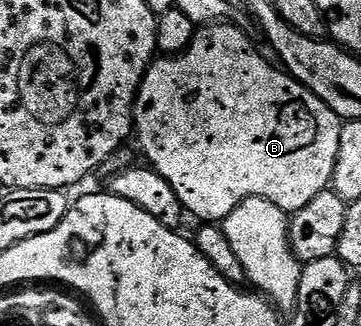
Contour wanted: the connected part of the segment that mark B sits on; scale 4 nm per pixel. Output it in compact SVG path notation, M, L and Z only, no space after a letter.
M219 20L213 24L203 25L193 31L190 45L185 50L175 53L173 56L158 56L146 69L142 77L142 83L138 89L138 97L134 99L134 128L133 137L138 137L138 146L142 154L147 158L149 169L155 170L168 184L172 184L172 192L180 196L183 211L195 214L202 218L203 223L221 223L240 203L249 198L263 198L280 209L293 212L304 208L304 204L312 204L320 192L324 192L334 181L334 169L340 152L340 132L344 125L343 119L338 117L324 100L320 100L304 84L300 84L279 68L273 61L269 62L260 51L254 47L254 42L238 26L225 26L225 21Z

